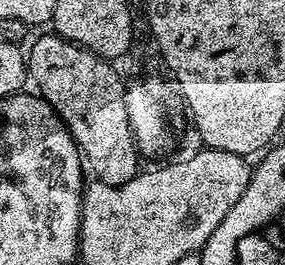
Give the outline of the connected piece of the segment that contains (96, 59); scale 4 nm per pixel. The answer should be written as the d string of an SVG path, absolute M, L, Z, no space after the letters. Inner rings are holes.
M54 34L39 36L30 41L31 49L26 49L27 75L30 83L36 84L38 95L63 119L71 137L75 139L80 153L85 157L86 167L94 179L105 182L109 186L121 186L129 182L141 171L141 153L135 145L133 130L129 126L129 106L127 105L127 90L125 80L119 77L116 65L109 60L103 60L97 54L69 42Z

